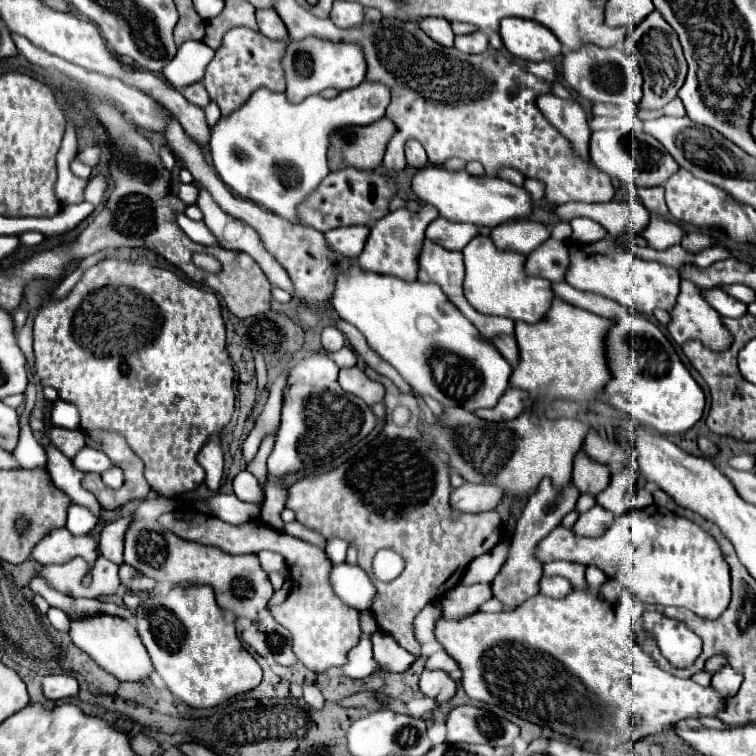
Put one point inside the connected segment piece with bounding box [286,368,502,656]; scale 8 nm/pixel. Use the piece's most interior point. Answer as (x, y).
(393, 494)

